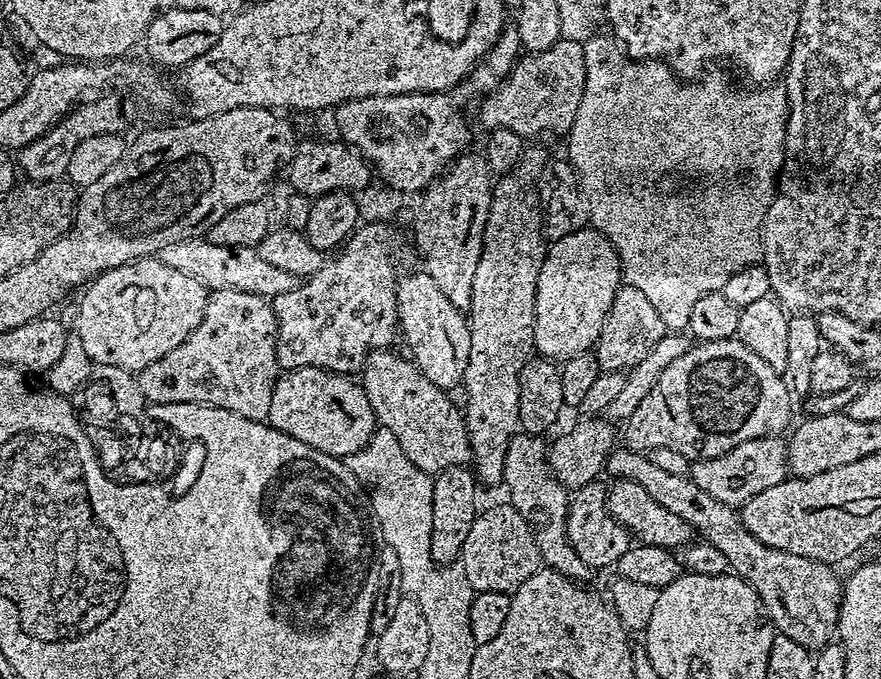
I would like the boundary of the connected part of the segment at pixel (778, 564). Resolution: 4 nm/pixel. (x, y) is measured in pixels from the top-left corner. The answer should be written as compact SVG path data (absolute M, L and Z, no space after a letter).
M617 446L608 455L606 472L612 478L638 482L658 506L666 506L670 514L682 518L695 533L700 535L701 532L703 543L722 550L729 569L741 576L756 591L758 598L762 598L762 606L766 606L766 614L779 635L794 638L798 646L813 654L833 643L840 622L840 600L844 597L841 577L836 577L837 569L833 565L802 558L802 554L786 554L786 550L774 550L774 546L758 542L744 525L743 515L737 509L710 498L710 494L688 476L669 474L660 469L651 455Z

